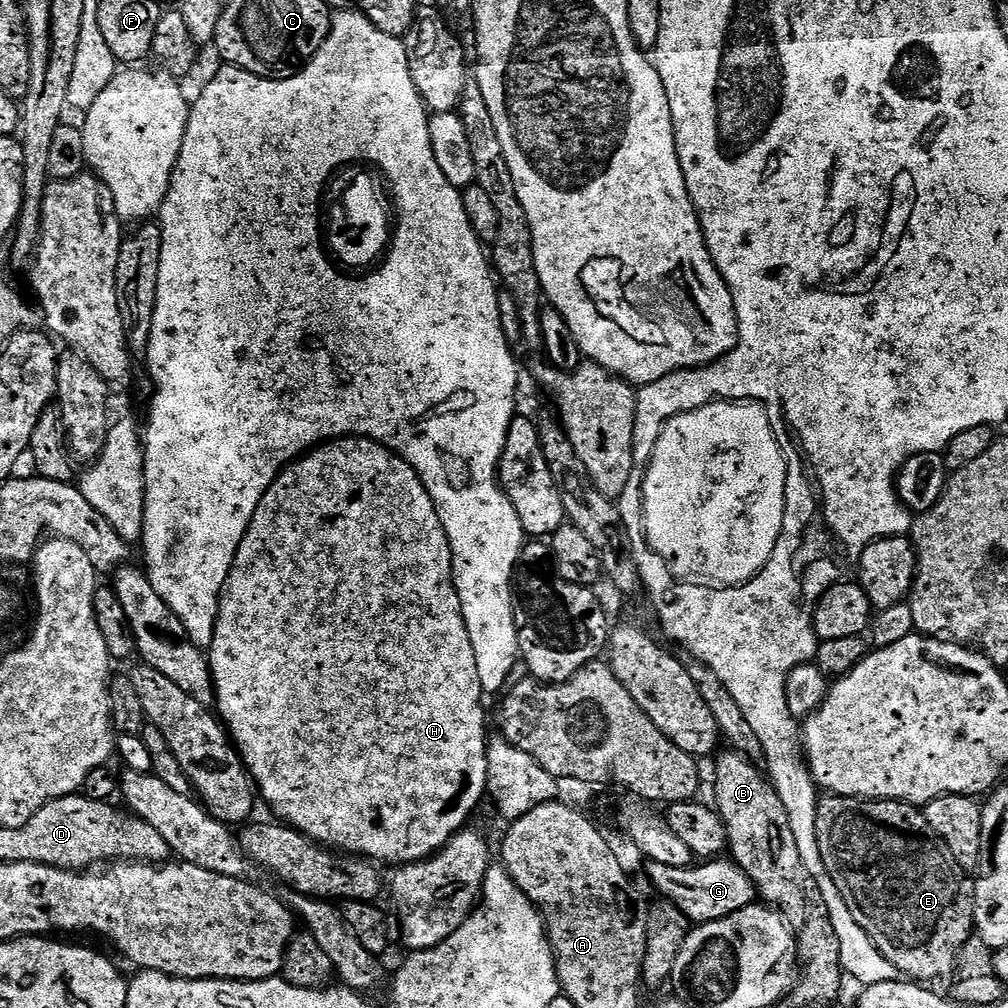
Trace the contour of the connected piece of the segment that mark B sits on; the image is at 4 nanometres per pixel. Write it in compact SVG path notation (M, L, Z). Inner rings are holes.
M721 751L715 757L714 807L728 833L731 859L754 882L759 899L778 910L796 935L799 967L803 972L794 989L797 1002L828 1004L840 992L842 969L838 934L830 922L826 898L822 898L822 890L818 890L814 874L806 870L806 862L802 862L802 854L798 854L798 845L790 830L790 818L786 818L786 806L782 806L782 798L771 779L761 769L760 773L757 765L740 751L727 751Z

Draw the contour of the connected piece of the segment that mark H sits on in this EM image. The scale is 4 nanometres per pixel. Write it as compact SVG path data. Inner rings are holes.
M346 436L343 440L334 440L317 446L299 460L288 465L281 471L275 482L266 490L242 542L238 546L238 554L232 563L230 574L224 583L220 595L220 609L214 630L214 642L207 649L208 663L212 665L212 683L214 685L214 702L218 707L218 716L222 721L231 741L236 745L236 751L248 767L248 775L252 777L259 795L277 812L283 823L293 827L303 836L308 836L318 844L323 844L333 850L341 850L346 854L355 854L373 862L407 866L419 864L444 849L453 836L465 827L464 824L472 816L472 811L485 798L488 789L488 720L484 717L484 699L486 693L478 678L478 662L474 658L474 646L470 642L470 634L466 630L466 622L462 618L462 602L458 598L458 590L452 581L452 551L446 530L440 521L436 503L430 498L426 486L418 478L418 474L397 452L391 452L376 440L368 440L364 436Z

